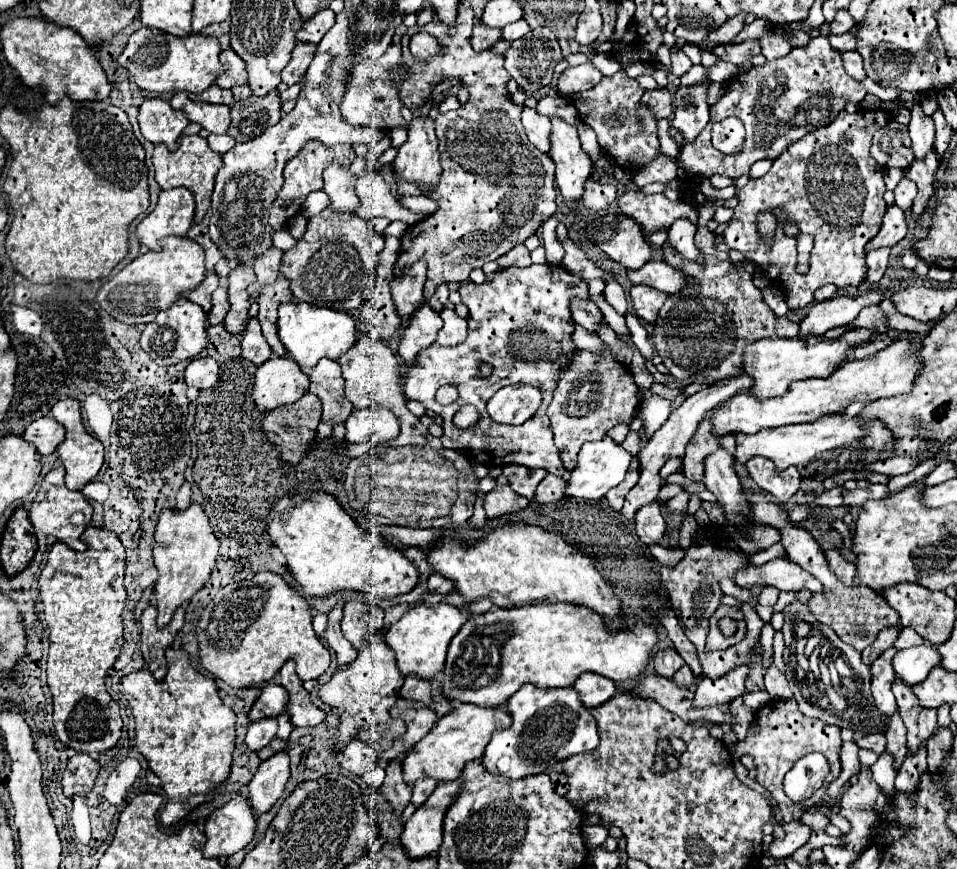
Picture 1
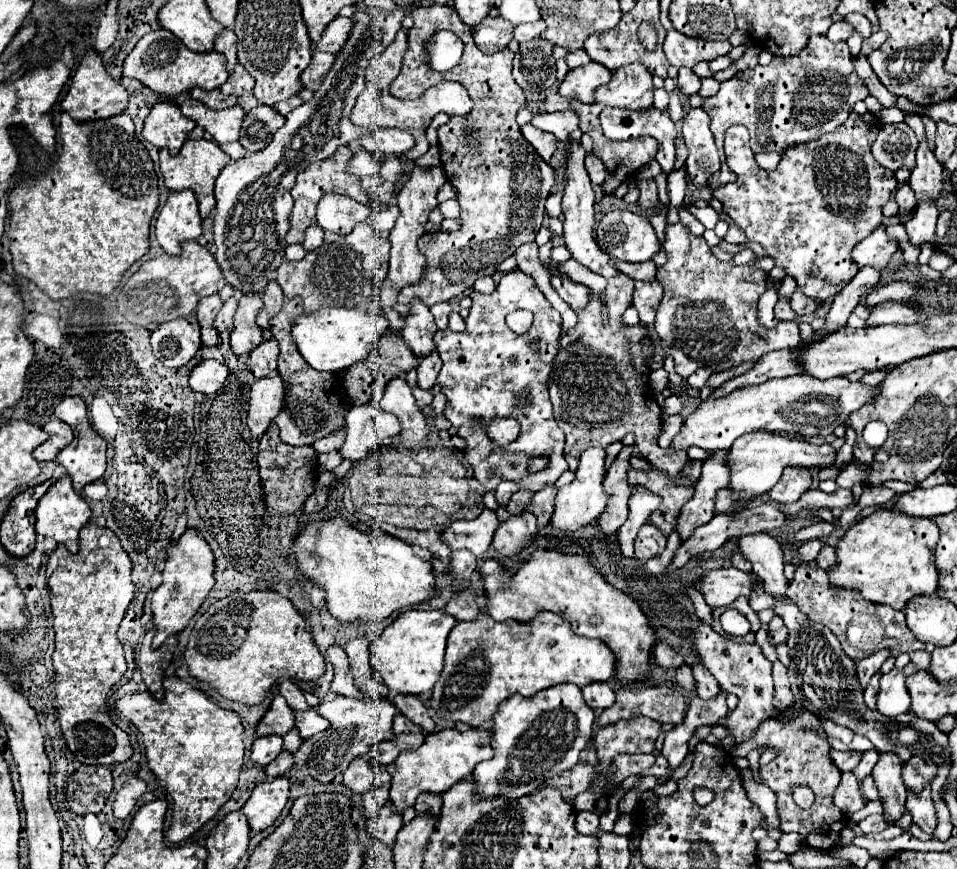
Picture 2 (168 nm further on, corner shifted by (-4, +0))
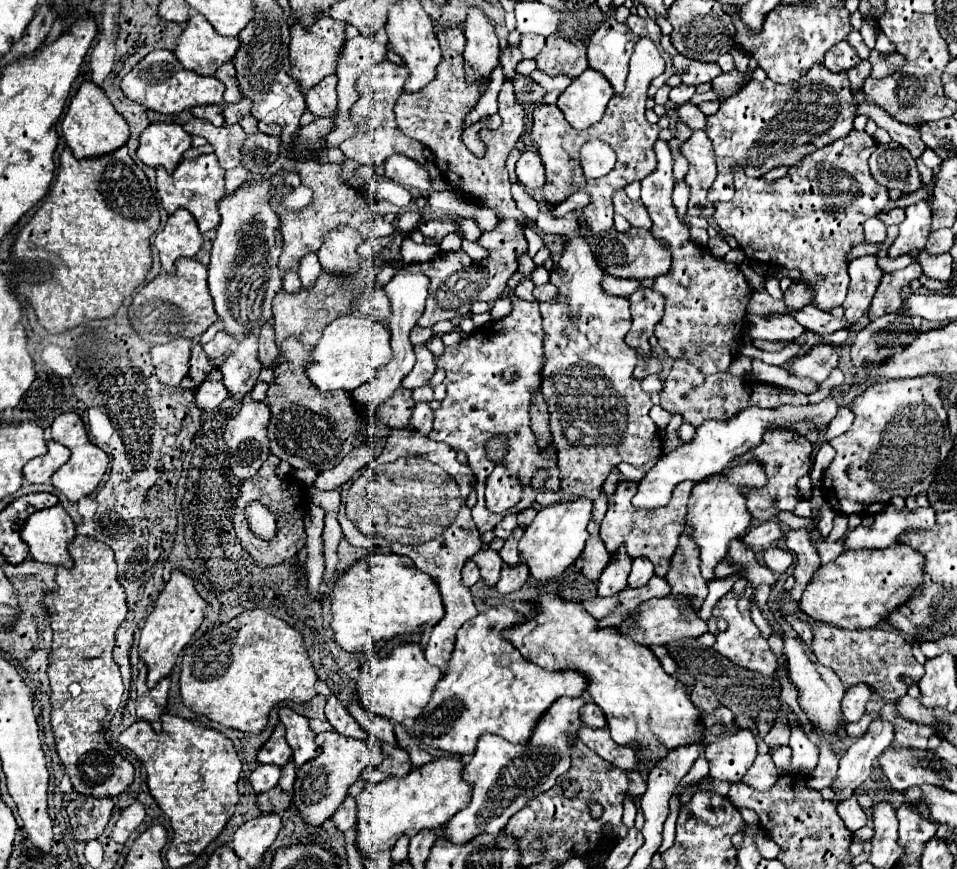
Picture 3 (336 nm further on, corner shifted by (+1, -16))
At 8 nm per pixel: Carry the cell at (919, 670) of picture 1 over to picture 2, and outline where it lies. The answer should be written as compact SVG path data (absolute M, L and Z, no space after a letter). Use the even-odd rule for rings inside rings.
M909 662L903 668L893 668L891 672L881 676L881 690L877 694L877 710L887 716L887 718L895 718L903 712L909 710L911 704L911 696L909 690L905 688L905 680L917 672L917 666L913 662Z

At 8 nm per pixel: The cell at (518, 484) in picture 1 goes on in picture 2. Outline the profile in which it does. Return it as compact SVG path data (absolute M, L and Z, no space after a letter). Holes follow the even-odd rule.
M525 490L515 492L515 494L511 496L509 504L507 504L509 514L519 514L519 512L529 504L529 500L531 500L531 498L533 498L533 492L525 492Z

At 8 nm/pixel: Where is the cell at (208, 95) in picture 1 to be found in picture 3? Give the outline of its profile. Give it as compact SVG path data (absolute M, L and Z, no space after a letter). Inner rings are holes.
M220 104L220 106L198 106L198 108L192 108L192 114L198 118L206 118L214 126L222 126L224 124L222 110L224 110L224 104Z

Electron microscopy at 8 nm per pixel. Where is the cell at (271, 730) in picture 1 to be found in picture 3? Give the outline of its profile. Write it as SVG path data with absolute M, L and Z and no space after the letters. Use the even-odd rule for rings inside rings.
M260 764L250 776L250 784L252 784L256 794L262 794L262 792L272 790L278 784L280 774L282 774L280 768L276 768L272 764Z

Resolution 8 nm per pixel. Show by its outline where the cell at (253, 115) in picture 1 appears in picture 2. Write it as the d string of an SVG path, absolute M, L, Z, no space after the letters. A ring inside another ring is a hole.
M255 106L243 118L239 142L247 152L259 152L269 144L273 134L285 124L285 118L273 106Z

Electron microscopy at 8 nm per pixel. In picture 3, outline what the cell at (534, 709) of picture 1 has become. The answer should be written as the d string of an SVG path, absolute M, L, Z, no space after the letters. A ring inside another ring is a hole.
M584 696L556 700L536 724L534 734L526 744L510 744L500 736L484 734L478 740L478 748L472 756L472 762L462 772L464 780L472 786L470 802L444 826L442 836L452 844L466 844L480 834L496 836L502 832L514 812L522 810L530 798L548 792L556 784L558 776L566 774L570 768L568 734L576 738L576 732L582 726L578 710L584 704Z

